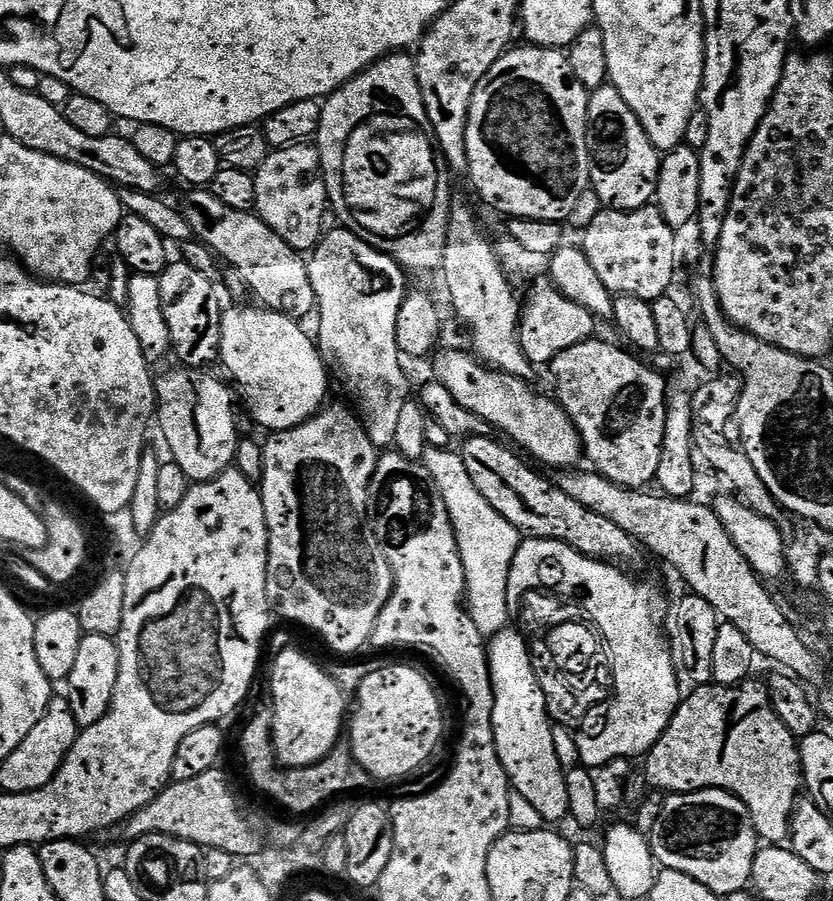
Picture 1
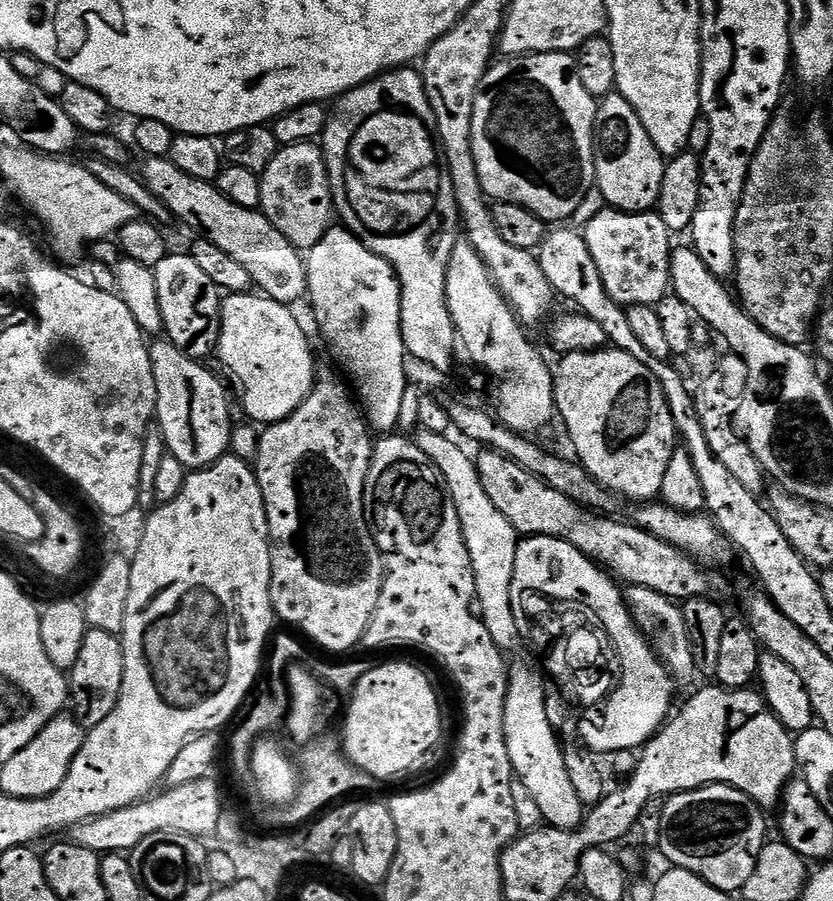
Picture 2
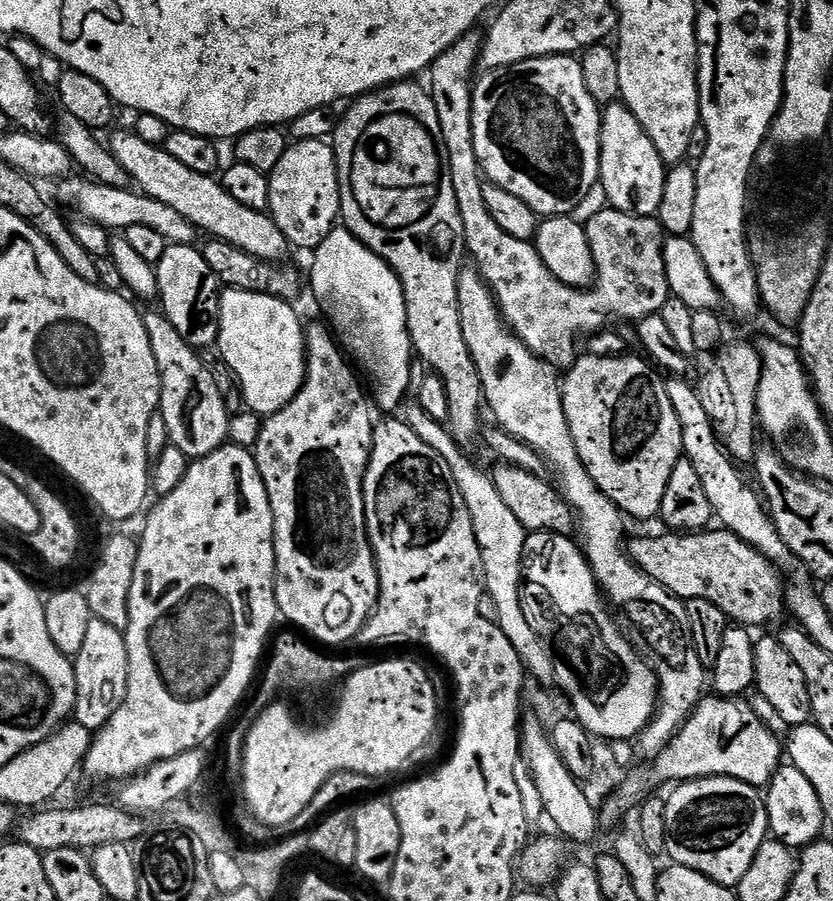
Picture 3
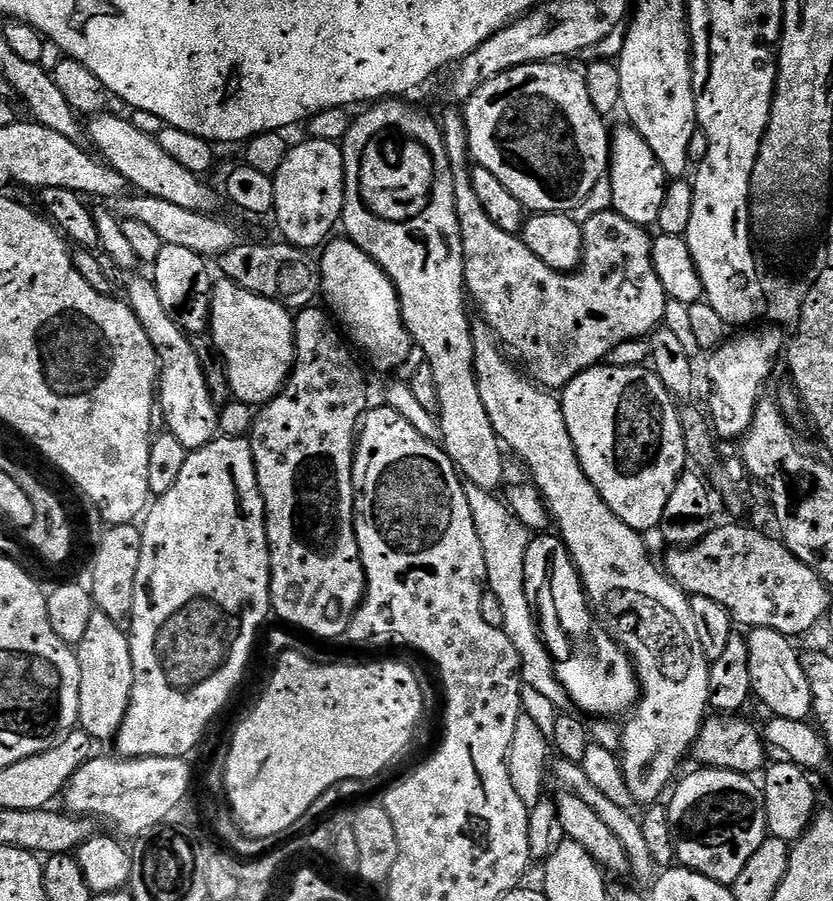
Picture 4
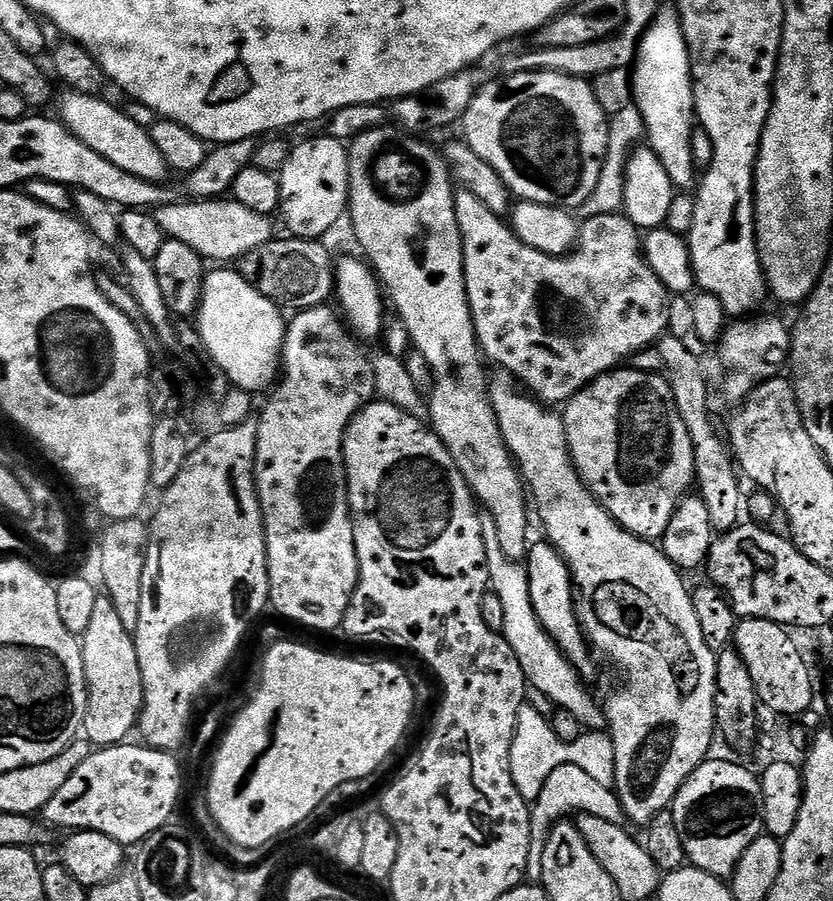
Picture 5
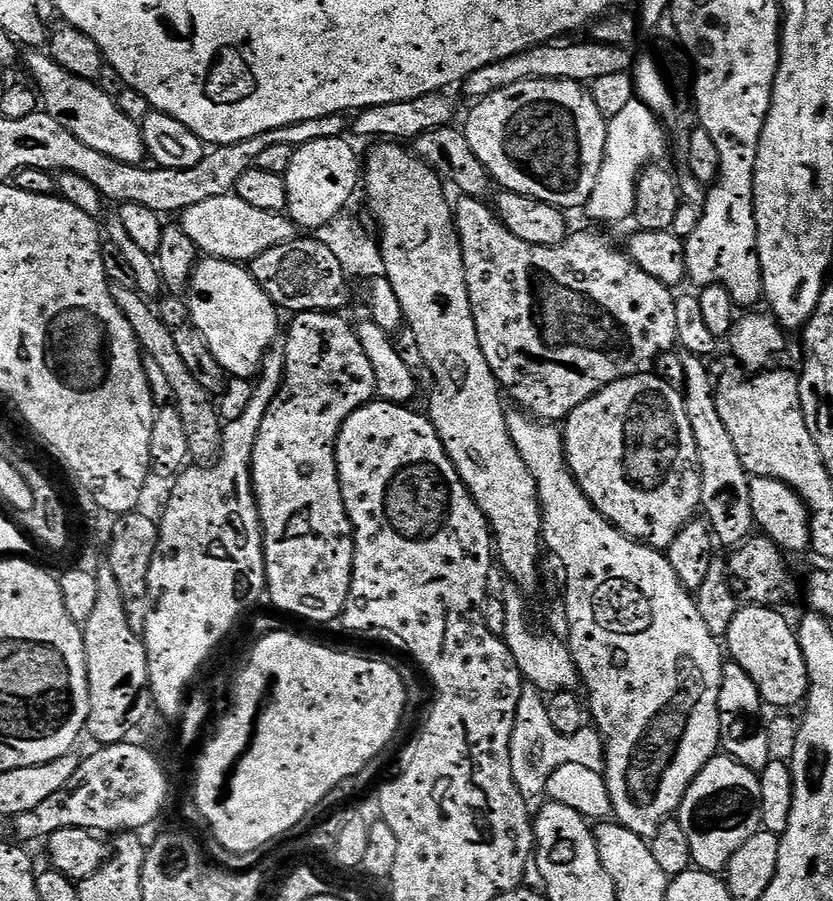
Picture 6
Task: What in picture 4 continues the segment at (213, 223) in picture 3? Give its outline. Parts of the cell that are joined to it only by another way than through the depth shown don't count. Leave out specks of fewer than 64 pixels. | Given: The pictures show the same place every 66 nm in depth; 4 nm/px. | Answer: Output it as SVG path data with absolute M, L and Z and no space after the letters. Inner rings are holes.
M101 114L87 125L86 132L96 143L95 151L137 193L162 198L166 202L174 202L174 206L182 206L182 210L194 210L195 212L215 213L216 192L201 177L196 176L186 166L174 162L166 150L162 150L159 139L150 134L142 134L138 126L132 124L131 119L120 116L108 116Z

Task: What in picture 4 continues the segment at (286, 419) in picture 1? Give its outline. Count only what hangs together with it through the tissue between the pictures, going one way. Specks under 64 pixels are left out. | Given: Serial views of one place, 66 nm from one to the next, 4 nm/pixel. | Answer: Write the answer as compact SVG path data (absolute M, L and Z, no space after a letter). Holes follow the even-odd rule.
M221 279L212 289L211 336L228 363L228 386L235 399L263 406L279 396L296 362L296 329L289 309Z

